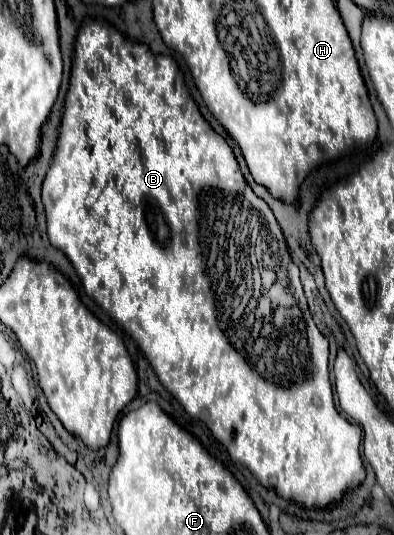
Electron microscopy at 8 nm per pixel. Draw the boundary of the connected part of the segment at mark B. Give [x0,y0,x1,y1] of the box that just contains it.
[41,21,365,507]

